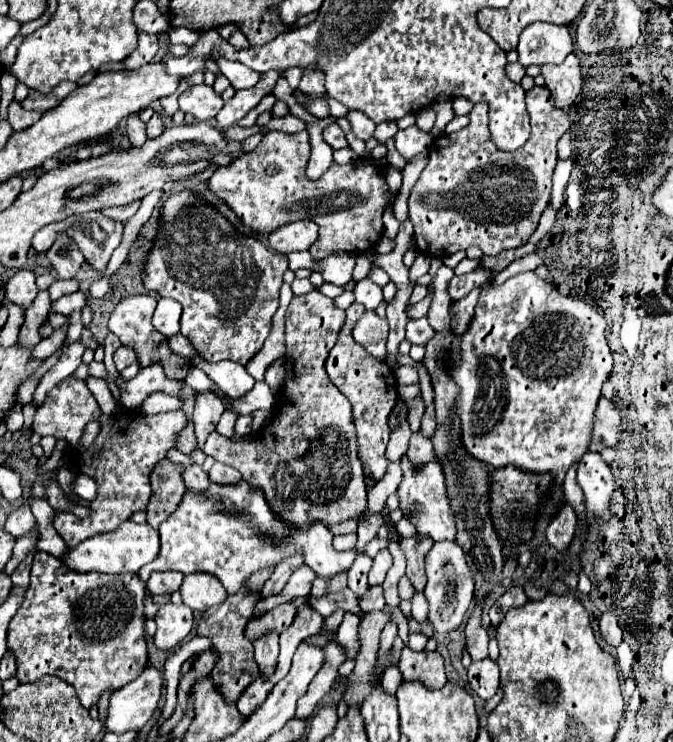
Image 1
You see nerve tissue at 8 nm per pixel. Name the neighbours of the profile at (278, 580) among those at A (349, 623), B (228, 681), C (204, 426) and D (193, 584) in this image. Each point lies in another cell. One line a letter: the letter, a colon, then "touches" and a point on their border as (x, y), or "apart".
A: apart
B: touches (265, 581)
C: apart
D: apart

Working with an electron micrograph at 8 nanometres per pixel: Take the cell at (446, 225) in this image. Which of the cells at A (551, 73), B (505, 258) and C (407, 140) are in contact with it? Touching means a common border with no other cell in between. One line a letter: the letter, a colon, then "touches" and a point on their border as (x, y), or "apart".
A: touches (552, 98)
B: touches (506, 249)
C: touches (430, 145)

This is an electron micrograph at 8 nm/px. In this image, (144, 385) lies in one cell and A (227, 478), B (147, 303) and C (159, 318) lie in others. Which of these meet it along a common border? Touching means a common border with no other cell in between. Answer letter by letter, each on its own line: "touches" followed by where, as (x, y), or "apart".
A: apart
B: touches (162, 372)
C: apart

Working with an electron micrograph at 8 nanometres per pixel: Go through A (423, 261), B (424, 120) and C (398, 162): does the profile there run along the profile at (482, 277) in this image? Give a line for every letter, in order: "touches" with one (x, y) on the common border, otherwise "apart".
A: apart
B: apart
C: apart

